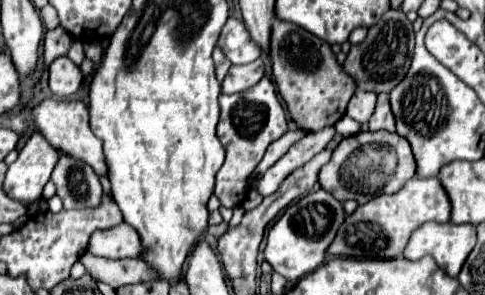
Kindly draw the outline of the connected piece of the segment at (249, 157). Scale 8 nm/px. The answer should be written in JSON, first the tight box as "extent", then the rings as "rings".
{"extent":[214,77,288,207],"rings":[[[268,77],[256,83],[252,89],[234,95],[220,97],[220,123],[218,123],[218,139],[226,149],[226,161],[216,175],[214,195],[220,199],[222,207],[242,205],[246,199],[250,177],[256,165],[262,161],[268,145],[280,139],[288,131],[286,113],[276,97],[276,89]]]}

